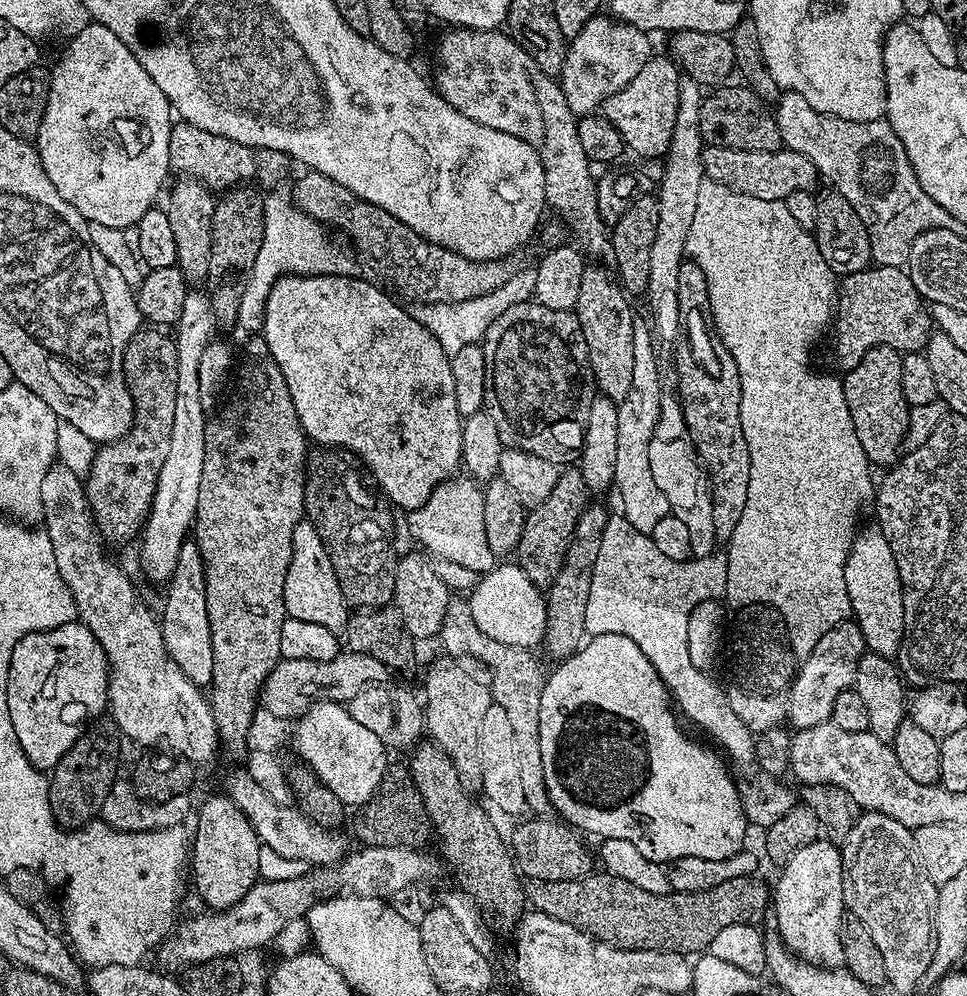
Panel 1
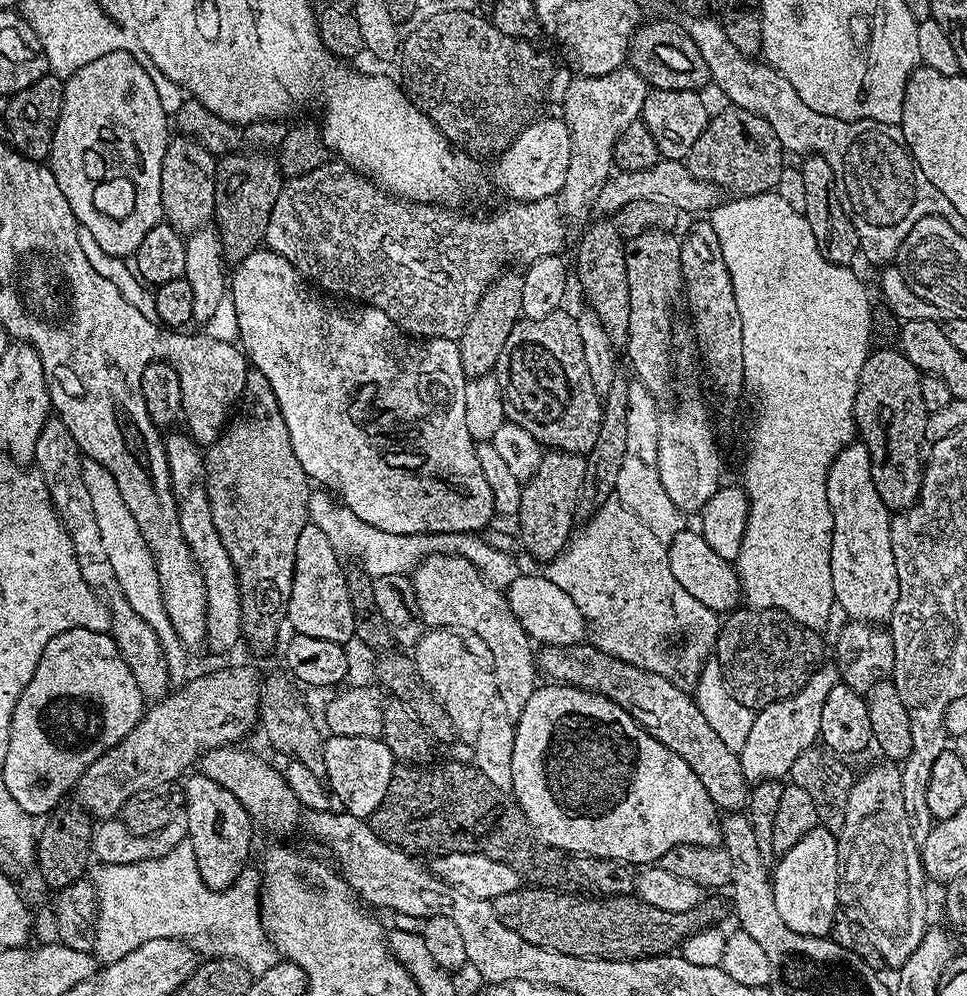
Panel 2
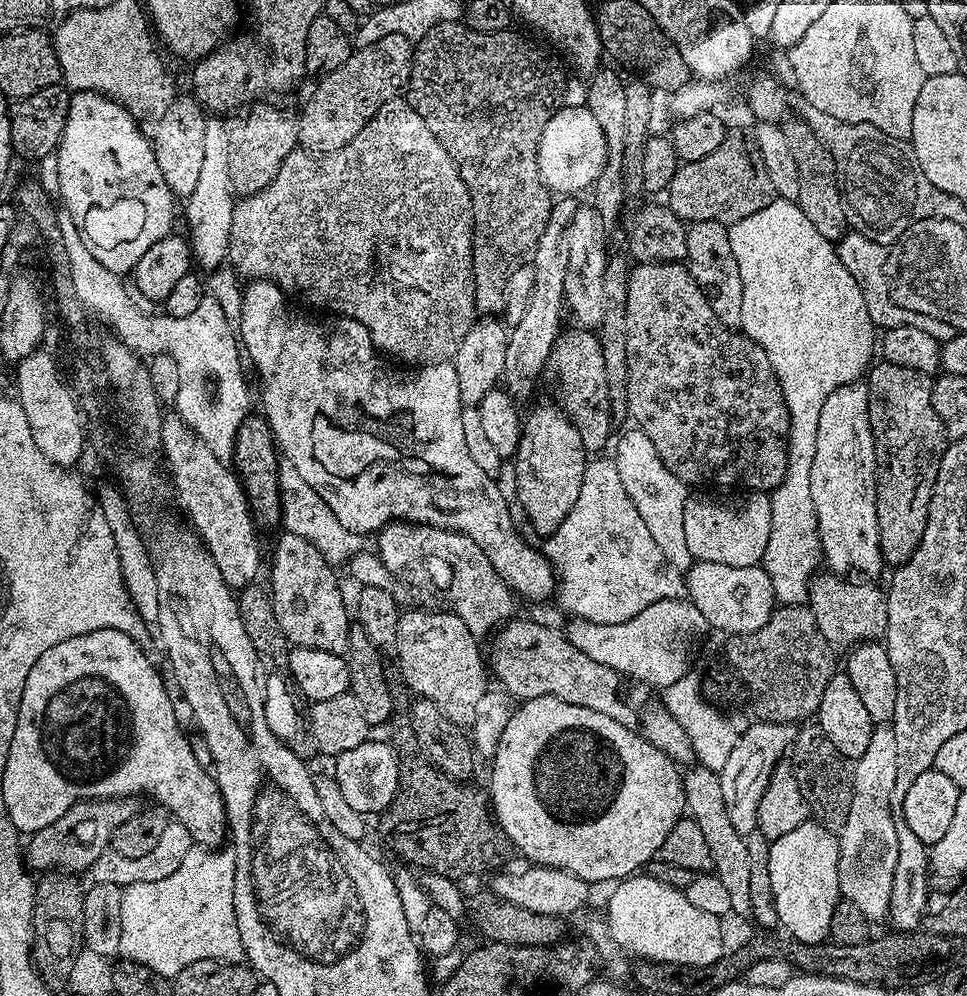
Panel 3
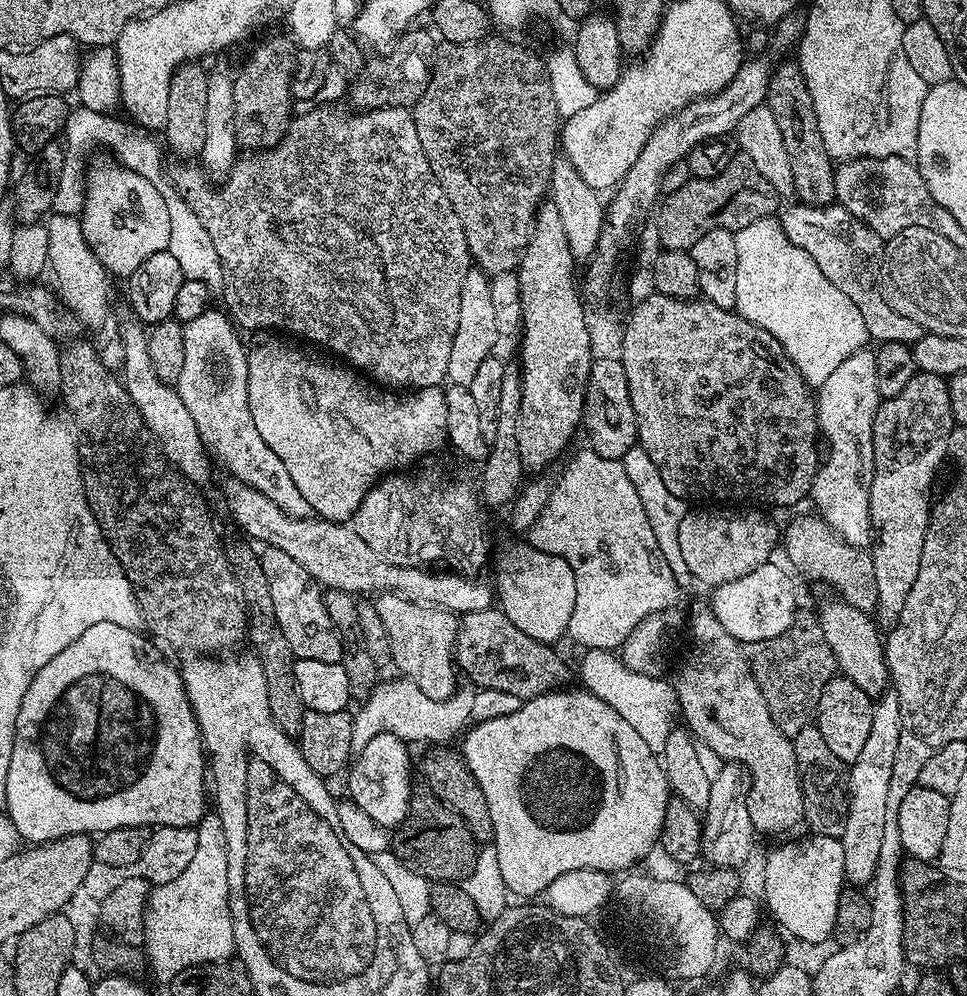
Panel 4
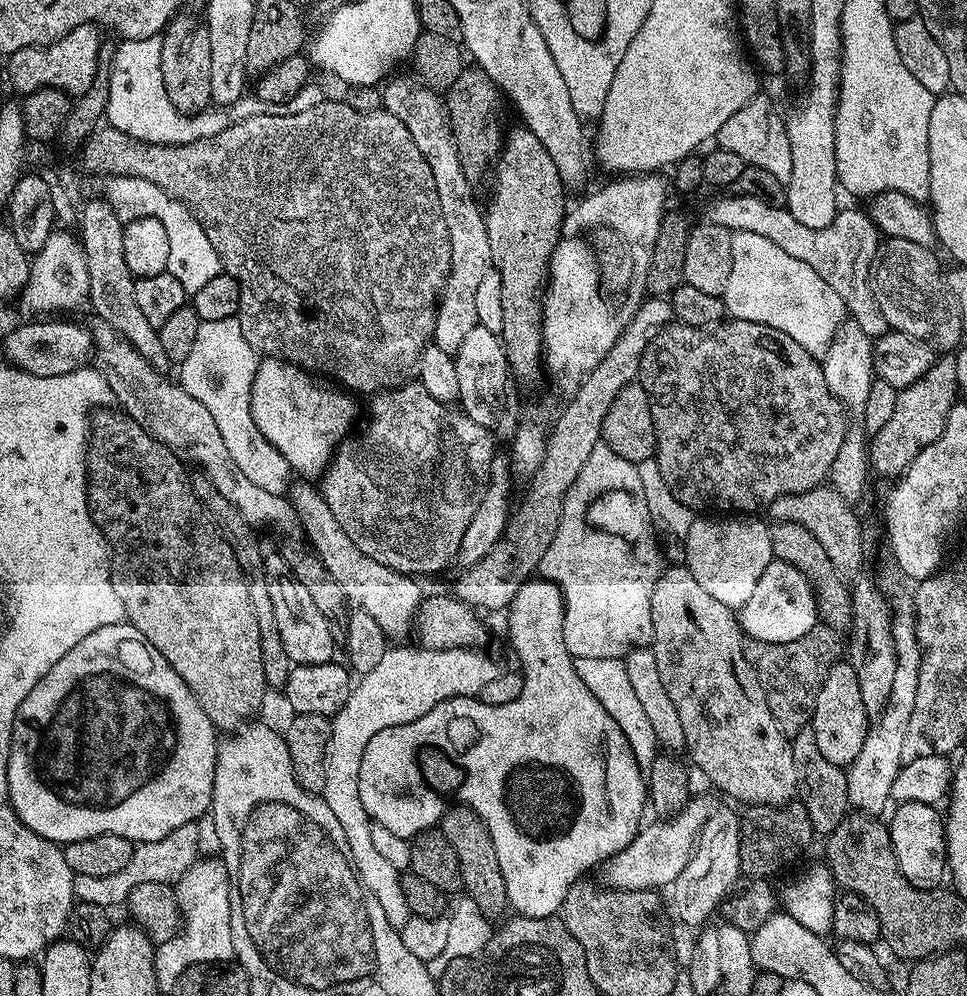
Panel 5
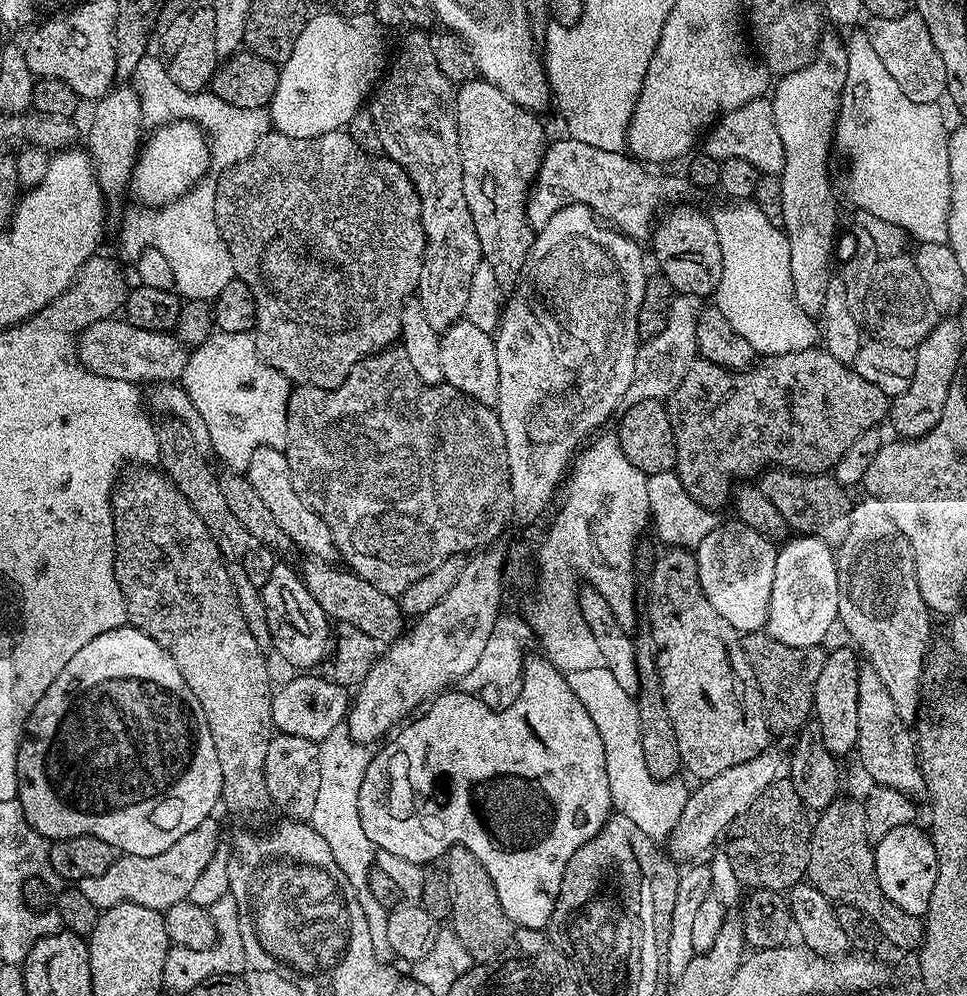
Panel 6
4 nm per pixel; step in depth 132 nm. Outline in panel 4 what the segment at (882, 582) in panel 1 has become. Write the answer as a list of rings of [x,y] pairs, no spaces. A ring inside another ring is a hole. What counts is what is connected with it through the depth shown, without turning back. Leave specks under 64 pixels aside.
[[[868,348],[848,355],[846,360],[830,374],[830,377],[826,378],[826,382],[816,392],[816,416],[824,451],[812,482],[810,500],[813,500],[816,506],[815,511],[819,516],[842,539],[850,542],[850,546],[858,546],[859,548],[868,548],[874,540],[872,515],[870,514],[870,482],[873,481],[874,460],[873,420],[882,399],[877,390],[875,361],[875,353]]]

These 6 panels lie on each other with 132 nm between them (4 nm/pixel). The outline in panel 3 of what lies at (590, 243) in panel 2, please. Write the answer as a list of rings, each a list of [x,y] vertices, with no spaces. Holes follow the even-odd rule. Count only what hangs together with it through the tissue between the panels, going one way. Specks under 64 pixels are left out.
[[[604,66],[587,81],[587,84],[586,106],[594,114],[594,118],[598,118],[598,126],[602,126],[604,137],[608,143],[608,160],[604,164],[602,174],[596,179],[594,191],[591,193],[591,195],[593,194],[591,203],[605,225],[612,226],[624,208],[624,194],[626,195],[622,148],[624,145],[625,81],[620,80],[619,74],[614,69]]]

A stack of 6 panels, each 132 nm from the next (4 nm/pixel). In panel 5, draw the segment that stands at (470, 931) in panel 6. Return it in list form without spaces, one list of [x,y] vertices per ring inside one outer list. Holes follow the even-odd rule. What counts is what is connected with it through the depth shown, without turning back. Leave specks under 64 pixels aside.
[[[455,806],[443,813],[438,821],[438,831],[444,835],[446,842],[454,850],[460,867],[460,882],[463,891],[482,910],[482,914],[489,918],[503,917],[509,907],[506,894],[506,882],[502,878],[502,870],[498,866],[498,854],[494,854],[494,842],[478,814],[473,808]]]

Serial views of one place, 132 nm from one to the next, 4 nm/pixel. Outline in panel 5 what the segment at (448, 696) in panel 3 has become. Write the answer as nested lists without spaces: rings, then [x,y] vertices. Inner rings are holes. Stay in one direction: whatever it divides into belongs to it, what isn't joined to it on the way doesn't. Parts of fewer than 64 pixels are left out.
[[[296,482],[291,485],[290,501],[292,510],[296,513],[299,527],[304,527],[308,535],[307,543],[311,551],[319,556],[326,566],[330,578],[342,586],[342,594],[348,596],[349,605],[366,610],[378,626],[382,626],[385,637],[400,642],[404,635],[411,633],[416,619],[416,610],[420,606],[422,591],[419,579],[403,572],[396,572],[393,568],[382,566],[382,562],[374,562],[374,558],[364,556],[354,542],[337,524],[330,506],[324,501],[324,493],[312,482]],[[300,483],[300,484],[296,484]],[[296,484],[296,485],[295,485]],[[312,543],[312,544],[311,544]],[[393,636],[393,637],[392,637]],[[396,639],[396,640],[394,640]]]

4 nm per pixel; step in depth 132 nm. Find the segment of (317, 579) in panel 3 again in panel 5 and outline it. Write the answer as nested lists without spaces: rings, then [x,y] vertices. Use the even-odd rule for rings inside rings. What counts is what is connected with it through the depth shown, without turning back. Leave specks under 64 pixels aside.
[[[269,553],[264,557],[264,581],[274,606],[274,618],[282,638],[282,646],[288,651],[292,661],[302,664],[326,664],[338,652],[338,644],[332,641],[333,625],[324,617],[322,610],[314,606],[314,598],[306,591],[306,586],[294,578],[290,566],[279,553]]]

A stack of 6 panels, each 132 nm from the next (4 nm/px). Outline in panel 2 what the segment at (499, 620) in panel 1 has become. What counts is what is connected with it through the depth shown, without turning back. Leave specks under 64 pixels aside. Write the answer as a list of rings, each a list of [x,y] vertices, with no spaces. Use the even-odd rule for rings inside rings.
[[[521,574],[506,589],[506,595],[510,610],[518,618],[518,622],[522,622],[528,636],[537,645],[571,648],[573,644],[581,643],[585,639],[586,621],[582,610],[574,606],[574,598],[570,598],[566,590],[554,586],[554,582],[547,580],[543,574]]]

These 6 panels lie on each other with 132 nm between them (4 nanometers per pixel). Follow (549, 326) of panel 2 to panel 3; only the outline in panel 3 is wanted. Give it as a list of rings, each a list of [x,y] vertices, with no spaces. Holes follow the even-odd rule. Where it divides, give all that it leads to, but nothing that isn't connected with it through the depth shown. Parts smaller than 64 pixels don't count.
[[[592,330],[565,331],[552,347],[550,368],[560,379],[559,407],[563,408],[584,439],[584,450],[589,454],[600,454],[613,439],[611,398],[606,384],[605,359],[602,354],[599,335]]]

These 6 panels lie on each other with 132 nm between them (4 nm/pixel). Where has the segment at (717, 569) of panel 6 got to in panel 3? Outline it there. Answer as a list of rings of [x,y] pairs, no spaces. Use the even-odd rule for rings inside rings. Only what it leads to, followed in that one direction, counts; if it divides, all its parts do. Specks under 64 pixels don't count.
[[[749,492],[732,494],[729,500],[707,500],[704,496],[689,495],[682,510],[682,527],[686,533],[686,546],[693,561],[722,562],[722,566],[754,566],[760,564],[766,554],[766,544],[770,542],[770,510],[772,498],[766,492]]]

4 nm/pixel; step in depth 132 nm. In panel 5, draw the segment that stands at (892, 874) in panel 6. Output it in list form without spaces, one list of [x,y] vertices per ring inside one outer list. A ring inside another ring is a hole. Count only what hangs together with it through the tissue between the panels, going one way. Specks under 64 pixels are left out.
[[[906,802],[895,805],[896,813],[890,819],[892,849],[898,858],[900,872],[910,886],[927,892],[939,889],[945,883],[948,867],[948,839],[945,836],[946,820],[941,809],[926,802]]]

